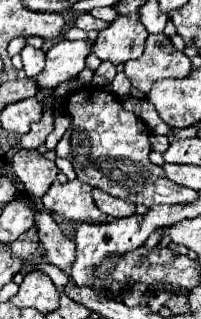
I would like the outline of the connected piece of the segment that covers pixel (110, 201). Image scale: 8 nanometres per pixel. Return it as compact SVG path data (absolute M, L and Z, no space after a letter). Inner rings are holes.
M93 189L93 197L95 197L95 205L111 217L129 217L135 213L135 205L131 205L123 199L115 199L115 197L103 193L101 189Z

